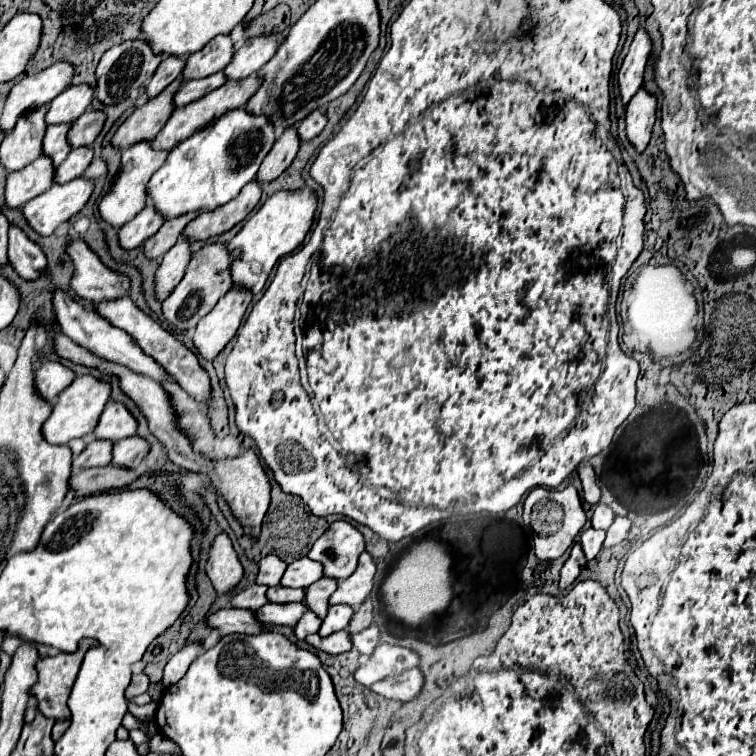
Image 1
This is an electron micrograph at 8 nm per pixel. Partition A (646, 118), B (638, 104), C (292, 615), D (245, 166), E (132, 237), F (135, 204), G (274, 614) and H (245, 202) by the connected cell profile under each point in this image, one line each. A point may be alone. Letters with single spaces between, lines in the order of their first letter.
A B
C G
D
E
F
H

